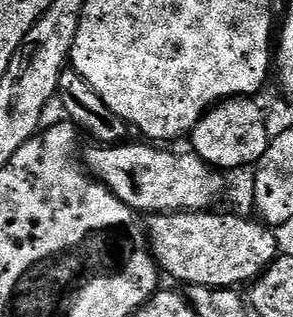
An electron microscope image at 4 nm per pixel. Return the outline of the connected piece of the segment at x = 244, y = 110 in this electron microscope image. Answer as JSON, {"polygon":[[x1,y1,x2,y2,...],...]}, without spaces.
{"polygon":[[253,97,228,98,219,102,199,120,192,135,193,153,198,154,211,168,223,172,238,170,241,166,253,167,265,156,270,144,271,131,266,131,266,118]]}

